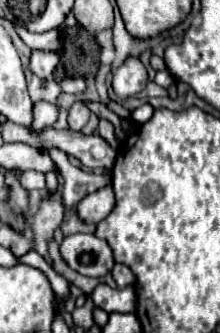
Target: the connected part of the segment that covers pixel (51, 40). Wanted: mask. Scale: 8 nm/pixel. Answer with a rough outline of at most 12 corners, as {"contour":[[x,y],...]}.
{"contour":[[16,27],[18,35],[30,49],[62,49],[60,29],[46,33],[28,33]]}

